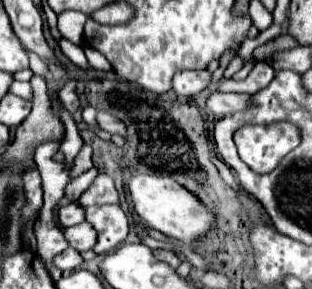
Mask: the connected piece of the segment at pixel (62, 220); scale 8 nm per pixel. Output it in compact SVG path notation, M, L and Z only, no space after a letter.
M72 203L72 205L66 205L66 207L58 209L56 217L58 217L58 223L62 227L72 227L72 225L78 225L86 219L84 217L84 207L80 207L78 203Z

